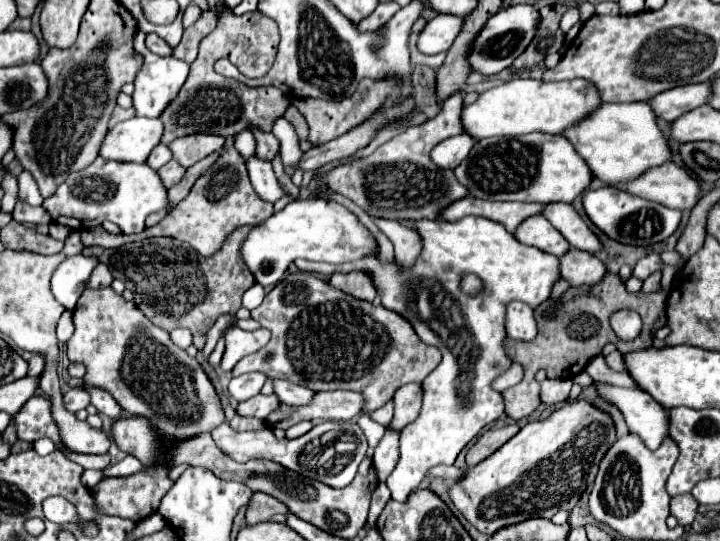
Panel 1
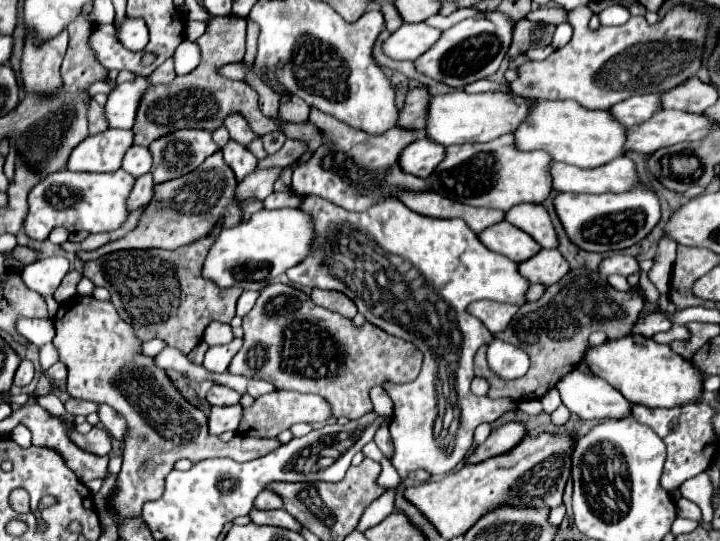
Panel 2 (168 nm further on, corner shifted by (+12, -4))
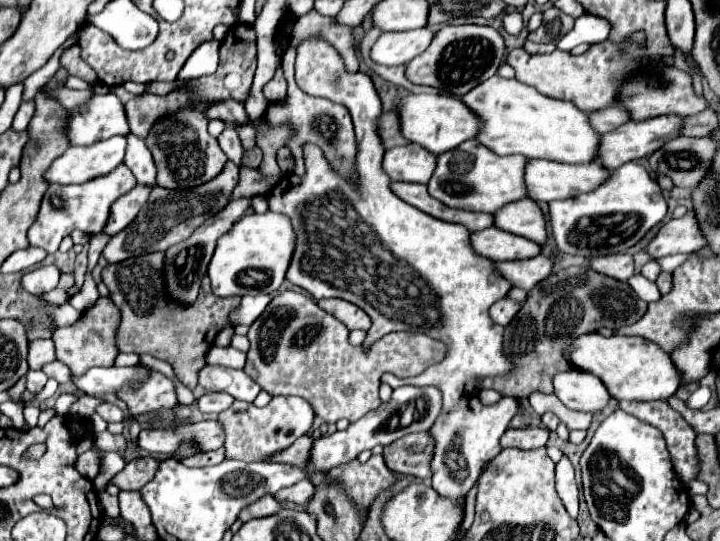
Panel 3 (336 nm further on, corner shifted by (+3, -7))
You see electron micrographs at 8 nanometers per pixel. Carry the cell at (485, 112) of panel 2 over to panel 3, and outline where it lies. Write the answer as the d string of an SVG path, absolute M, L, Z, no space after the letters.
M407 95L397 105L401 115L401 131L411 143L423 145L427 151L441 155L459 147L463 141L477 139L477 115L453 95Z

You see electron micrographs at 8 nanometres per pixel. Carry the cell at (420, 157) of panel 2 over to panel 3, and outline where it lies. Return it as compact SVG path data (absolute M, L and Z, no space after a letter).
M411 143L389 149L383 159L383 169L393 181L429 183L435 161L437 155L429 155L425 147L417 147L417 143Z

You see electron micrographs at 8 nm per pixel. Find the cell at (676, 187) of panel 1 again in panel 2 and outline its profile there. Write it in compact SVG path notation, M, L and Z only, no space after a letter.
M628 156L614 158L600 168L576 168L570 164L550 164L552 188L556 192L576 194L602 194L602 192L626 192L640 182L634 162Z

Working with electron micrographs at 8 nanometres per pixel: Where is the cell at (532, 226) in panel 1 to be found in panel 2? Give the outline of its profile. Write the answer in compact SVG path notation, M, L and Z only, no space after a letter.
M504 220L500 224L494 224L486 230L482 230L478 234L478 238L486 248L490 248L492 252L498 252L514 262L532 258L540 250L540 244L536 244L536 240L532 240L526 232L518 230L516 226L504 222Z

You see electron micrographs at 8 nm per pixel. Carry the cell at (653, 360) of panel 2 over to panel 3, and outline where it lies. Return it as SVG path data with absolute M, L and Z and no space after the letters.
M587 333L569 347L569 361L579 369L597 375L617 401L665 401L673 397L683 383L683 375L673 365L671 355L641 337L603 337L599 333Z

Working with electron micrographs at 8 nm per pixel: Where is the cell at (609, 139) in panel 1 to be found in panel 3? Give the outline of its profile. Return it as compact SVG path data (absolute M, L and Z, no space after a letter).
M493 75L491 79L483 81L479 87L469 91L461 97L463 103L467 103L469 109L473 109L483 119L483 131L477 137L477 141L497 155L525 155L529 159L549 159L559 163L593 163L597 159L597 151L601 145L601 135L589 127L589 113L581 111L579 107L573 107L569 101L559 101L553 97L545 97L533 87L519 83L517 79L503 79L499 75Z

